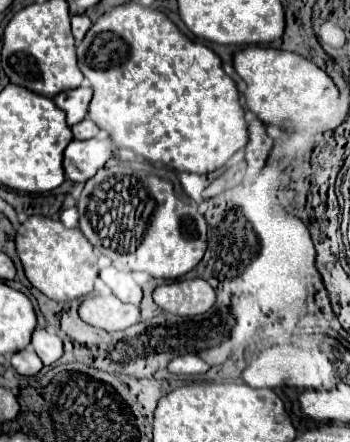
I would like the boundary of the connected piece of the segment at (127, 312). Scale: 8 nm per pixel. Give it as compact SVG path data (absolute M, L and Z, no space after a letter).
M113 294L109 296L89 296L81 302L79 306L79 316L83 322L115 332L115 330L125 330L139 322L139 308L133 304L125 304Z

